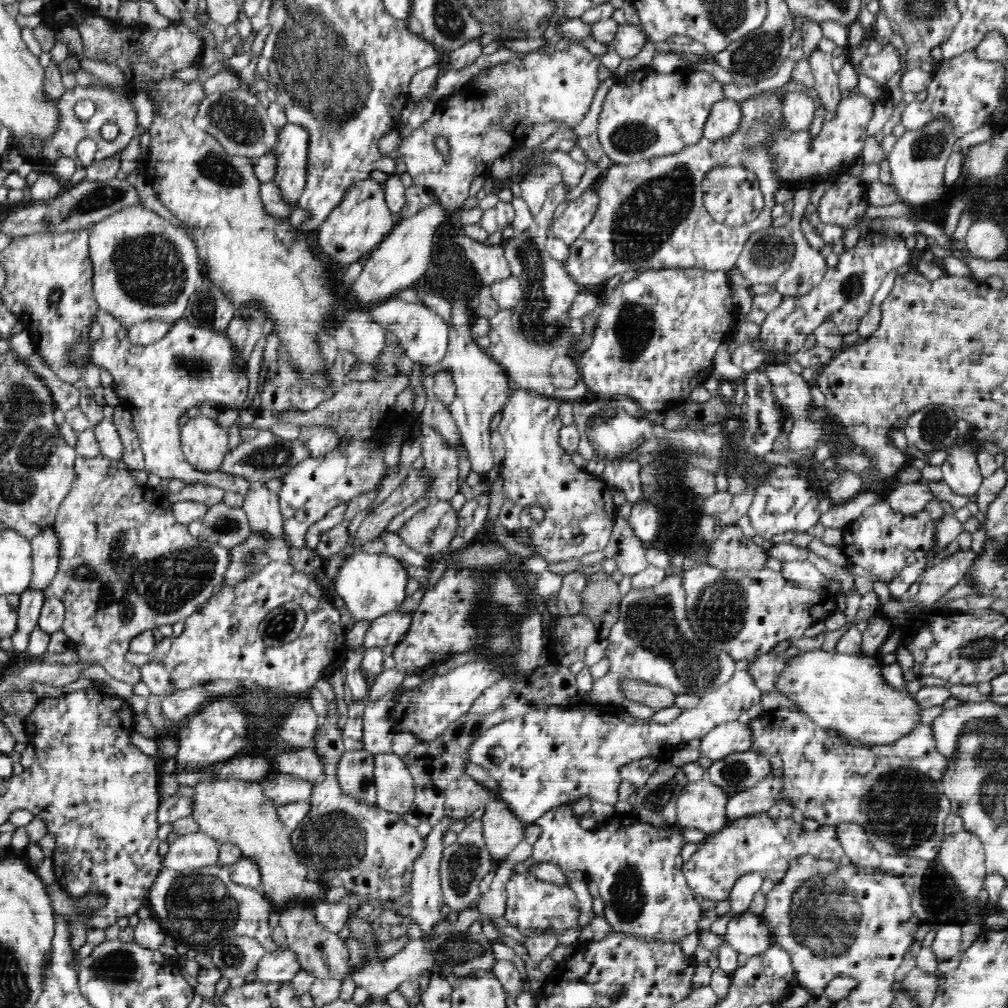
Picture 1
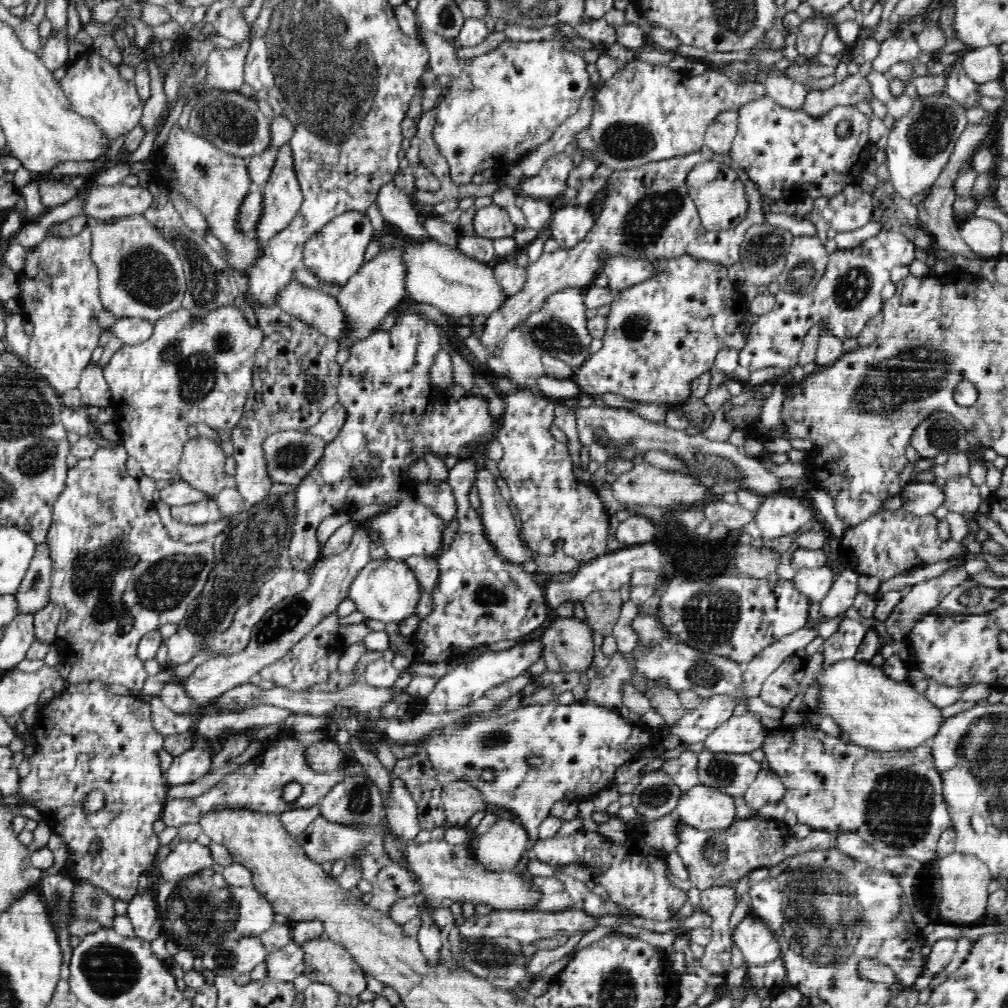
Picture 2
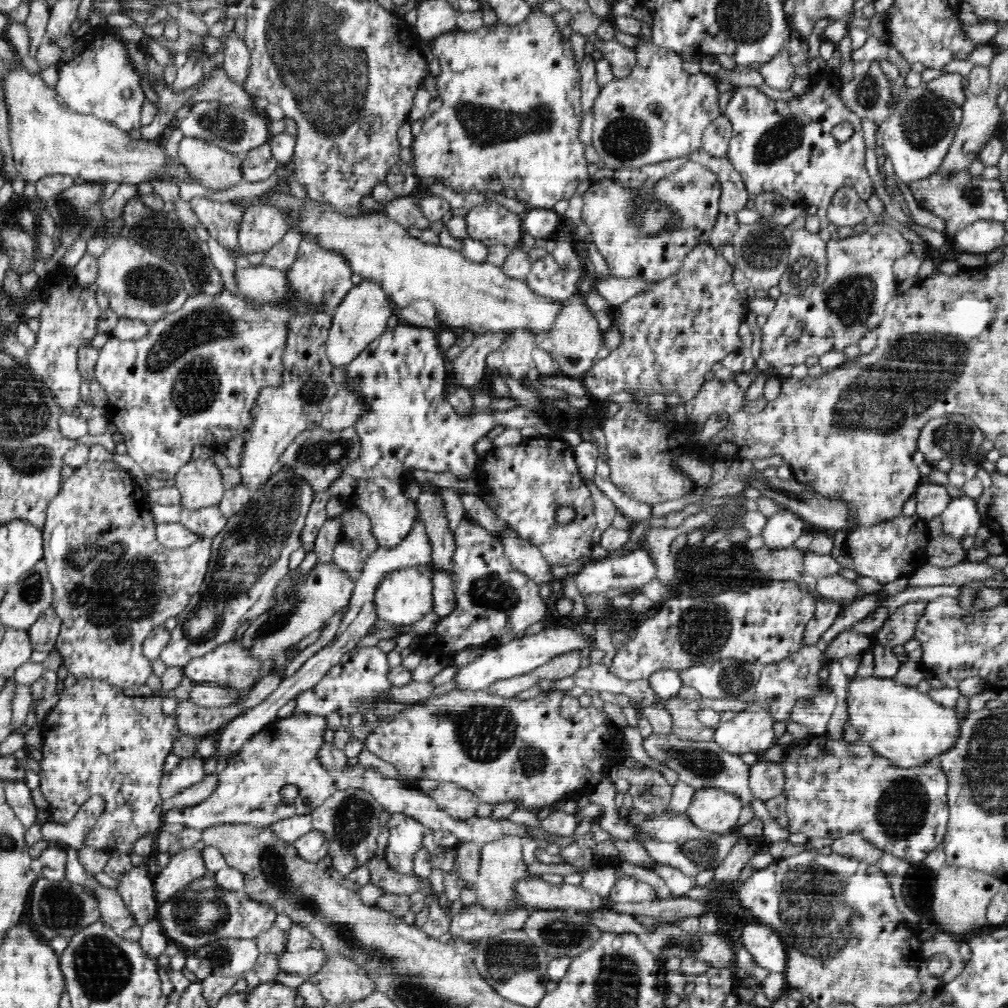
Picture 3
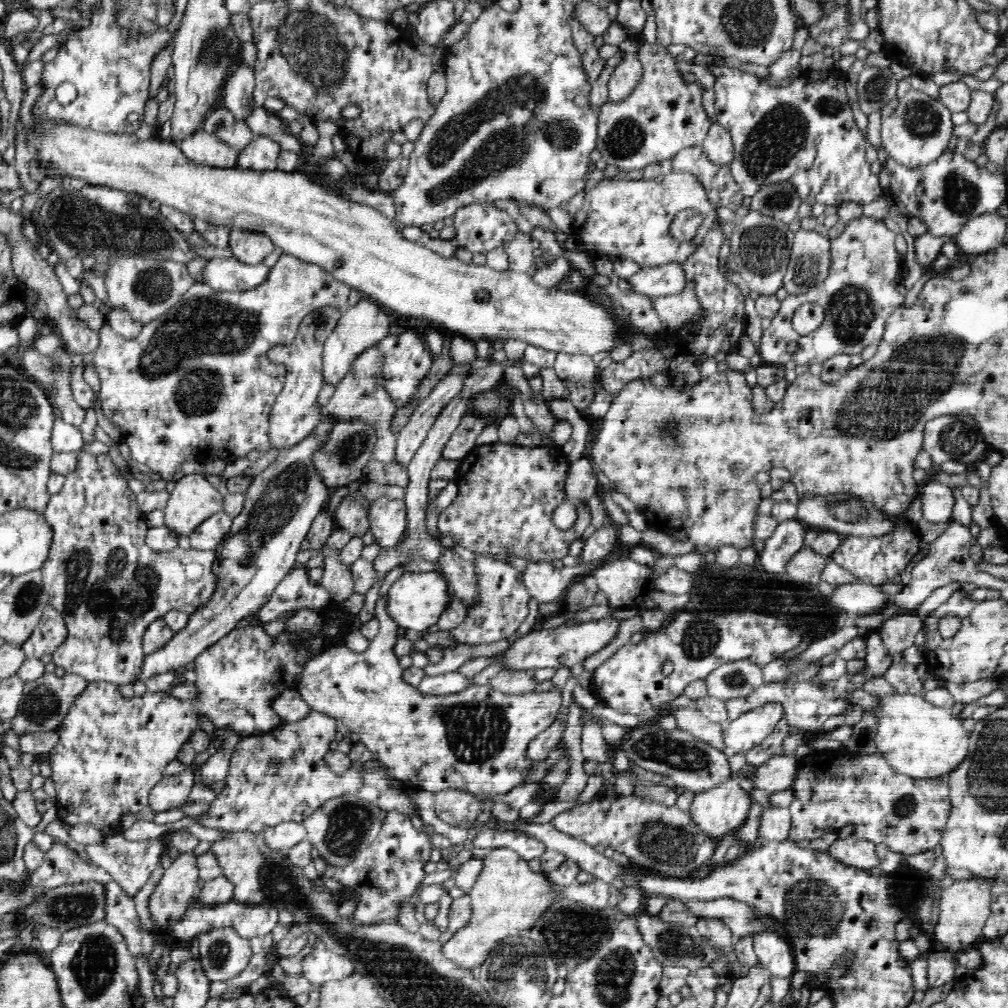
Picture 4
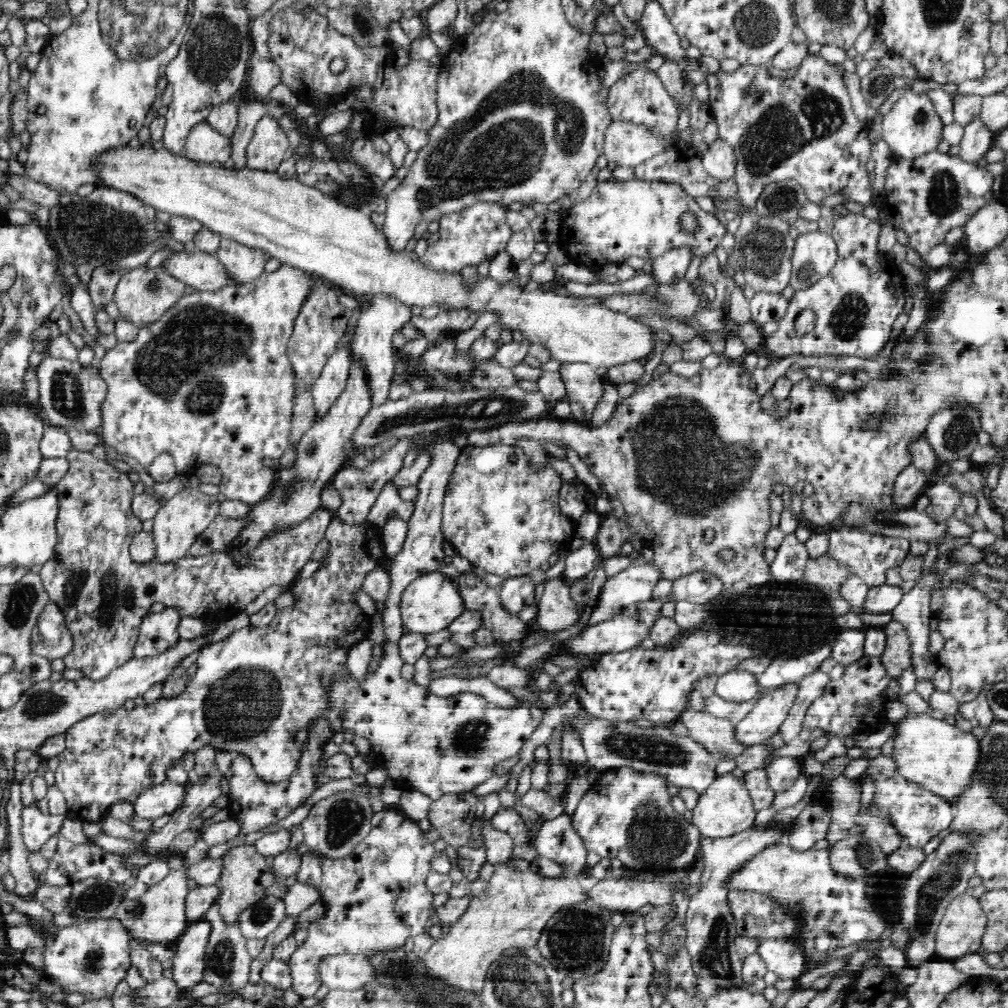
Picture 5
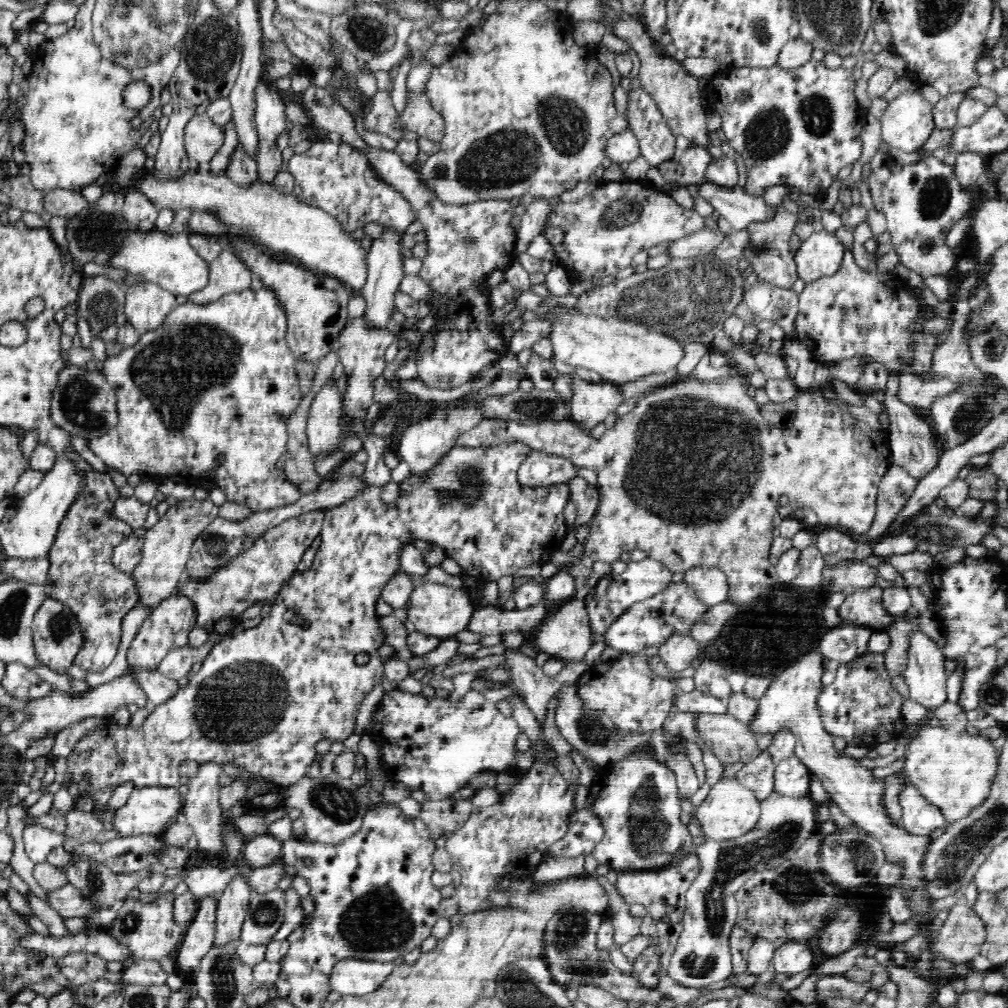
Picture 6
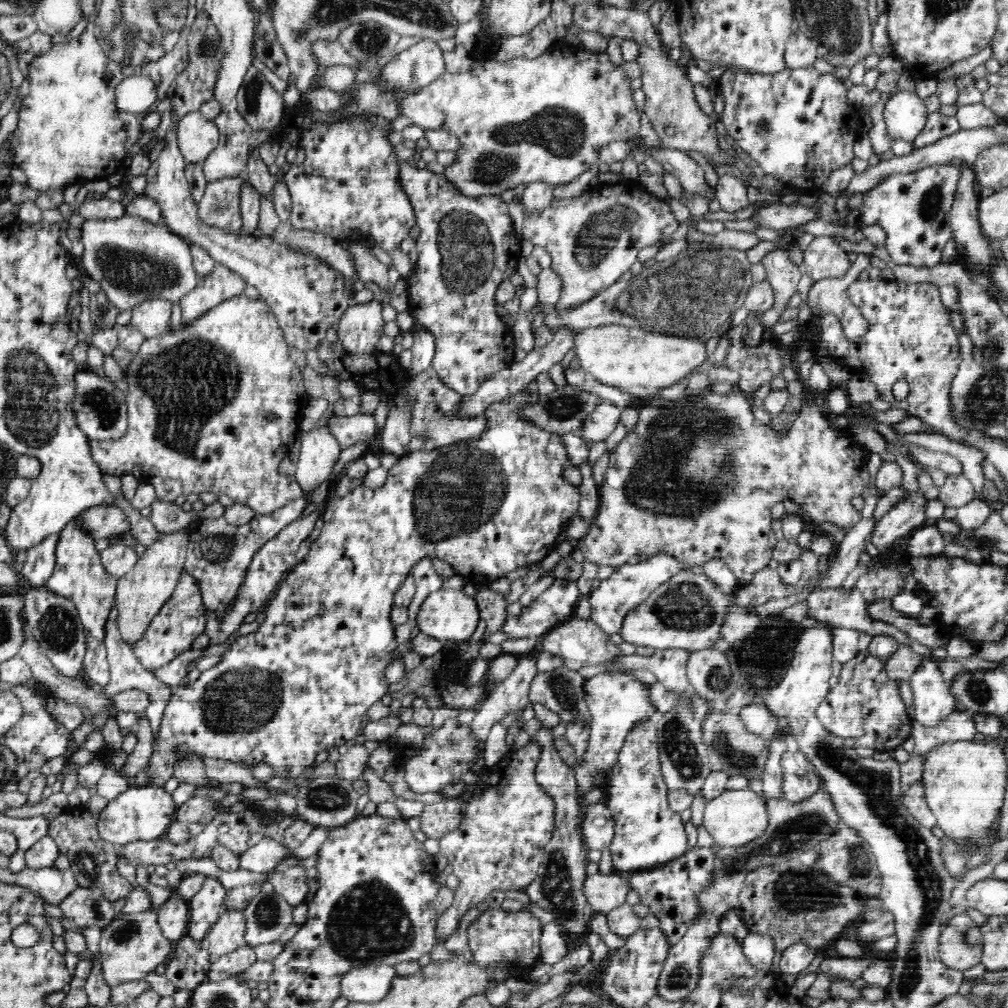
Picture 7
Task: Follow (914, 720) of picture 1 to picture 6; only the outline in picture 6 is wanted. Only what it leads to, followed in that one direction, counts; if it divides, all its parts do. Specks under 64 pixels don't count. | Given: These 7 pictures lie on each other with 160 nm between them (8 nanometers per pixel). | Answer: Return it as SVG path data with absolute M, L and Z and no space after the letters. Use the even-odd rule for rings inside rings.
M924 727L908 746L908 756L904 756L904 774L930 804L942 811L945 824L952 824L966 818L991 794L998 768L998 746L999 743L979 734L956 734L956 729Z

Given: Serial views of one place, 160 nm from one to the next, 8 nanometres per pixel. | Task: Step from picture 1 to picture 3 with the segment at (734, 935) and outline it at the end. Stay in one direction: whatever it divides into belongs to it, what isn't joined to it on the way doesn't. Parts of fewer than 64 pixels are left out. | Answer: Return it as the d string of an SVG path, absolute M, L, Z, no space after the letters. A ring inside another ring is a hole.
M757 923L742 924L741 944L754 957L756 964L769 972L786 970L786 949L779 933L769 925Z

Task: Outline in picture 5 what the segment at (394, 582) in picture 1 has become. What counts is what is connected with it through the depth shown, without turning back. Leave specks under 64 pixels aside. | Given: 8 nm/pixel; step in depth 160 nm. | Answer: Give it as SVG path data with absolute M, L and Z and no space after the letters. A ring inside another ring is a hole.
M436 571L416 578L400 596L401 619L409 632L426 635L448 629L450 622L456 620L465 609L464 599L454 581Z

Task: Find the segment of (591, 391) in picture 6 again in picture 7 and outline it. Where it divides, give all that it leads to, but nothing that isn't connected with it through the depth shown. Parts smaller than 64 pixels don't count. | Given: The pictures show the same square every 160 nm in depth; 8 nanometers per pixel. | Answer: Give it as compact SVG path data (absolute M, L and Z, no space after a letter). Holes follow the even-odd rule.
M600 398L598 406L586 416L578 432L586 442L605 442L620 422L620 414L620 409L611 401Z

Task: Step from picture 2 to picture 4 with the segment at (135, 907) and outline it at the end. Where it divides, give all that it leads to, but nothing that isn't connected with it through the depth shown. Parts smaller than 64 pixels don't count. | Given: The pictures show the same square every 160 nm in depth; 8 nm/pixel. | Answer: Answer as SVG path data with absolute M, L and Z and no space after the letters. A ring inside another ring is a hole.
M123 833L106 835L100 844L87 844L84 846L88 858L99 867L104 868L112 880L116 881L128 895L134 895L146 884L150 874L159 865L162 854L167 851L167 834L156 838L131 841L124 837Z

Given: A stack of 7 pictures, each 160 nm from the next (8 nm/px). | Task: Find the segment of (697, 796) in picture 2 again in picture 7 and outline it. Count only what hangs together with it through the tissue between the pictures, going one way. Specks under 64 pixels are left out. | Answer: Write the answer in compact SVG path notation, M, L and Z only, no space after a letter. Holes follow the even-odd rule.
M726 789L723 794L706 802L703 814L703 826L710 833L714 842L722 848L738 848L750 840L762 836L768 824L766 797L749 789Z

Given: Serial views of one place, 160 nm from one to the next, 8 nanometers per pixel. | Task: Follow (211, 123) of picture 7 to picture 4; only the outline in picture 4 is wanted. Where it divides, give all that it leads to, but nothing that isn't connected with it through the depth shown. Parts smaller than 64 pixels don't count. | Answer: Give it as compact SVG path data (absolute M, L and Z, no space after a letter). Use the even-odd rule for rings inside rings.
M198 129L178 144L185 156L194 163L212 168L234 169L239 151L226 145L214 133Z

